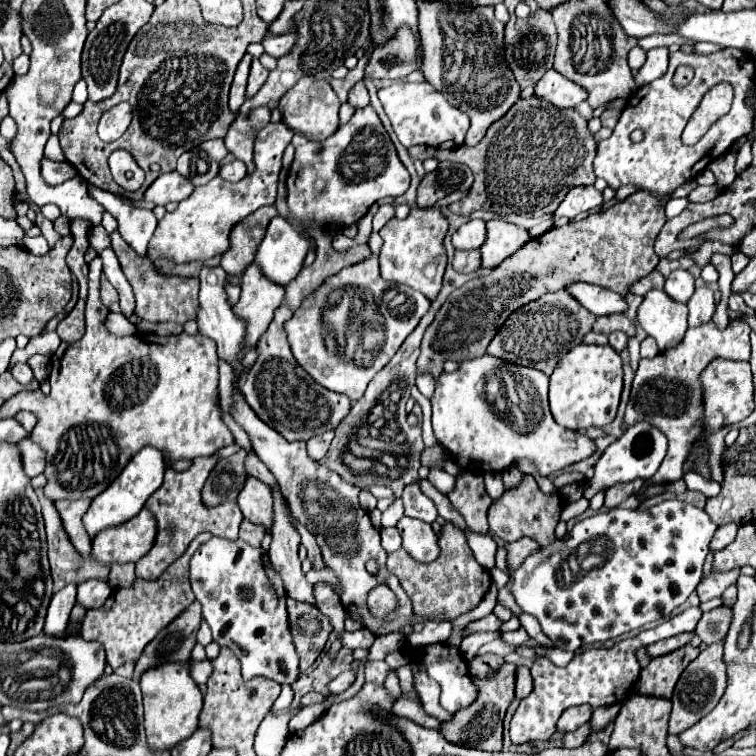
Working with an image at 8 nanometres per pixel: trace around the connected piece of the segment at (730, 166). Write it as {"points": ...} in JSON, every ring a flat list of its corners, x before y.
{"points":[[729,149,727,153,723,153,723,157,715,159,711,163,711,171,717,179,717,185,723,185,723,188,729,187,735,178,735,159,737,159,737,149]]}

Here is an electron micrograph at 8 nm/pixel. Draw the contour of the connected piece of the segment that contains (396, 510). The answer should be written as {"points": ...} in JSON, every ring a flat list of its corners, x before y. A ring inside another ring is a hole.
{"points":[[395,499,395,501,382,512,381,526,383,528,395,527,398,521,404,516,404,506,402,500]]}

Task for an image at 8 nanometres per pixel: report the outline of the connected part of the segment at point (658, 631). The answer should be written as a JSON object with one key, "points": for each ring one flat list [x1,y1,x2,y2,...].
{"points":[[691,607,691,609,683,611,677,617,671,617,667,621,663,621,659,627,655,627,651,631,641,631,637,635,637,639,641,641,641,645,647,647,647,645,651,645,655,641,661,641,661,639,679,635,679,633,685,633,685,631,695,631,697,621,701,619,701,615,703,615,703,611,699,607]]}

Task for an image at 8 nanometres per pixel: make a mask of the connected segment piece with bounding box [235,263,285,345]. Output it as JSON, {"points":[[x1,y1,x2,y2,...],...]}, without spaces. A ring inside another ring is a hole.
{"points":[[251,263,241,277,241,289,235,313,247,321,247,345,255,345,269,327,275,309,281,305,285,287,267,281,259,273,259,265]]}

